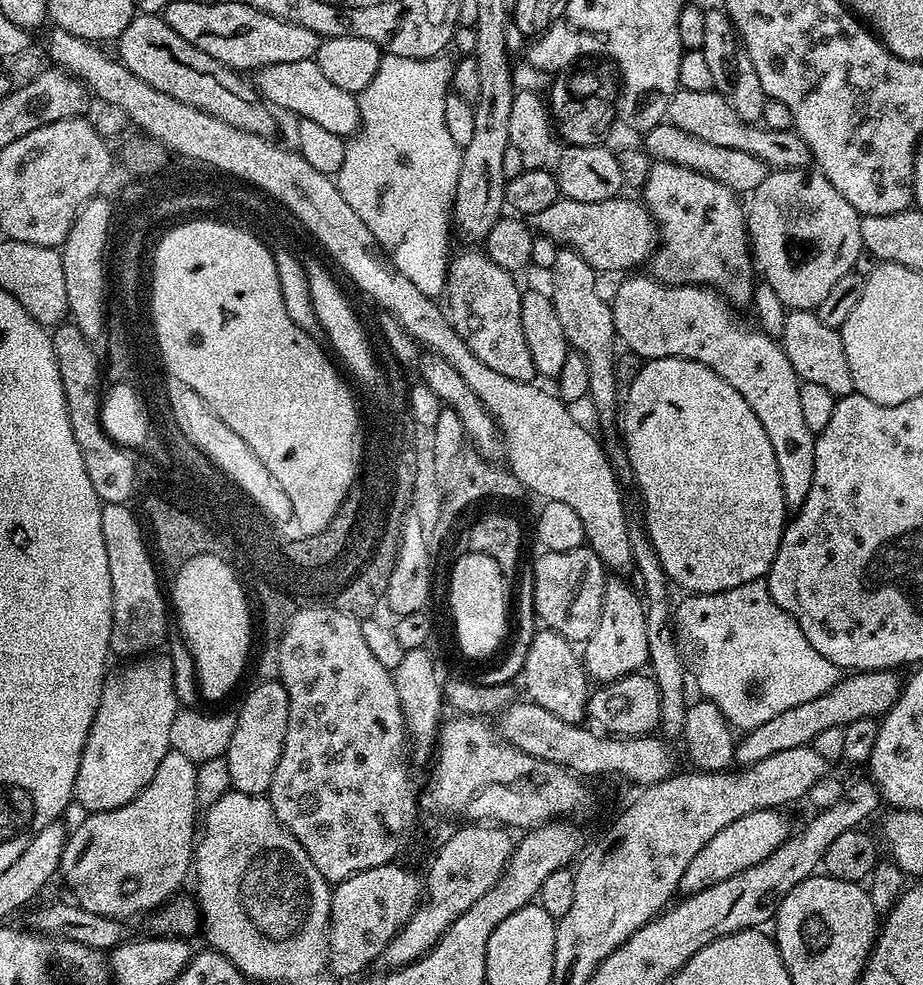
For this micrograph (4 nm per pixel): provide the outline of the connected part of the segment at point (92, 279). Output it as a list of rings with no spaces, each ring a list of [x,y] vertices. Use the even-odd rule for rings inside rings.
[[[93,198],[81,208],[59,249],[62,258],[62,274],[66,274],[66,302],[71,323],[96,342],[106,332],[106,297],[108,280],[104,277],[104,247],[109,247],[109,233],[114,211],[106,201]]]

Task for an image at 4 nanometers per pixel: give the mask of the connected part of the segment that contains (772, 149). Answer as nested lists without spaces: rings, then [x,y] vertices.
[[[680,88],[670,98],[667,123],[678,126],[678,130],[686,130],[694,138],[702,138],[702,142],[714,142],[714,146],[726,146],[730,150],[746,150],[746,154],[754,154],[768,163],[769,169],[808,168],[813,163],[806,142],[795,130],[779,132],[776,128],[760,128],[759,123],[747,124],[732,109],[729,97],[715,90],[686,90]]]

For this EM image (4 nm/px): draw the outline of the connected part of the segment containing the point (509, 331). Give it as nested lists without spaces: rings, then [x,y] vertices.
[[[477,250],[477,252],[460,252],[451,257],[448,261],[448,286],[446,289],[446,311],[451,319],[452,325],[456,328],[456,332],[464,341],[466,346],[474,354],[474,358],[478,358],[478,362],[486,362],[486,366],[490,366],[490,370],[498,370],[498,374],[506,374],[506,378],[514,378],[518,382],[532,382],[537,379],[538,373],[534,366],[534,358],[530,358],[530,346],[526,346],[526,334],[522,334],[522,314],[520,313],[520,298],[522,288],[516,285],[517,277],[511,272],[502,270],[502,266],[498,266],[498,262],[490,259],[487,252]]]

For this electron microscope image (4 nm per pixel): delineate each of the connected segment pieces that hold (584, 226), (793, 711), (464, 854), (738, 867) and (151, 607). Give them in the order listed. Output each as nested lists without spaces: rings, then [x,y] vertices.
[[[561,198],[561,199],[556,200],[554,202],[554,206],[548,207],[547,210],[538,210],[538,214],[536,216],[531,217],[530,224],[531,224],[531,227],[535,229],[537,233],[539,233],[539,235],[548,236],[550,237],[551,240],[556,241],[557,245],[573,248],[575,252],[577,252],[578,254],[582,254],[582,258],[586,258],[586,262],[590,262],[590,266],[592,268],[595,268],[597,273],[604,274],[604,272],[624,272],[624,271],[625,271],[624,273],[627,273],[629,270],[632,270],[632,269],[627,270],[627,268],[632,268],[635,266],[635,264],[642,263],[643,260],[645,263],[645,261],[647,261],[649,257],[651,257],[652,253],[655,252],[656,245],[658,243],[658,225],[656,221],[652,219],[652,215],[649,214],[647,207],[645,207],[645,205],[641,203],[639,199],[636,199],[637,201],[636,200],[624,200],[624,199],[625,198],[617,198],[615,200],[603,200],[602,202],[574,202],[573,200],[566,200],[566,199]]]
[[[883,668],[877,672],[857,672],[845,675],[828,692],[802,705],[793,706],[782,714],[775,715],[770,722],[759,725],[756,729],[745,731],[736,745],[735,763],[740,766],[757,764],[770,754],[778,754],[782,750],[790,750],[794,746],[811,745],[822,730],[838,728],[850,722],[871,720],[883,717],[894,706],[900,696],[902,680],[895,671]]]
[[[472,824],[472,832],[465,832],[462,826],[457,827],[454,838],[450,838],[450,842],[446,842],[439,848],[435,853],[436,861],[428,868],[428,880],[426,876],[428,904],[427,900],[421,903],[412,912],[412,917],[404,923],[400,933],[386,946],[378,959],[379,966],[382,966],[381,969],[401,968],[403,964],[412,964],[418,958],[425,956],[442,938],[442,934],[452,925],[457,915],[470,910],[470,906],[474,906],[474,902],[478,902],[482,895],[486,894],[487,890],[496,885],[498,878],[508,864],[509,858],[512,856],[513,848],[515,848],[515,839],[508,833],[510,832],[507,829],[490,824]]]
[[[774,808],[758,810],[730,822],[726,830],[718,830],[718,834],[714,834],[714,838],[710,838],[710,842],[706,842],[698,854],[694,854],[690,866],[686,866],[679,891],[684,894],[701,892],[718,882],[726,882],[726,878],[734,878],[734,874],[742,874],[742,870],[750,866],[758,866],[762,858],[774,854],[774,850],[778,850],[778,846],[782,846],[782,842],[788,839],[790,827],[784,814]]]
[[[104,504],[102,507],[102,538],[106,542],[112,587],[112,629],[108,646],[115,655],[117,652],[126,656],[122,658],[140,658],[155,653],[161,647],[159,644],[169,639],[170,608],[165,593],[164,596],[160,593],[160,580],[144,545],[140,520],[130,509],[128,504]]]

